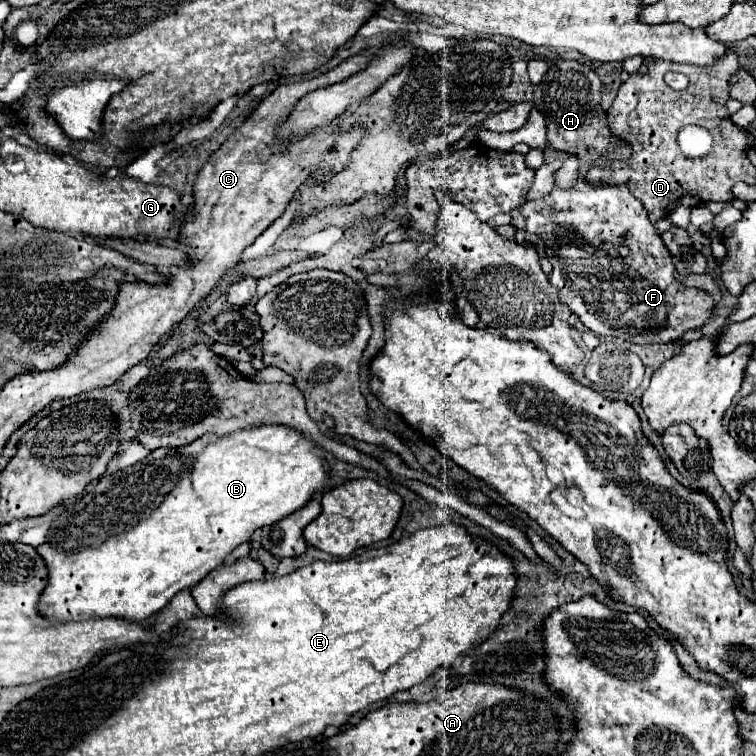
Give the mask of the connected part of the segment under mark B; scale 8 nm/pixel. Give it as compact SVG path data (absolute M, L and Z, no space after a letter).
M256 426L250 430L242 430L236 434L228 436L214 436L214 434L204 434L202 438L194 440L194 444L186 444L184 448L158 448L150 452L144 460L118 470L114 474L108 474L98 480L98 484L92 484L86 488L84 496L74 502L72 508L64 510L50 526L48 530L48 540L36 548L36 552L42 556L46 568L48 568L48 582L46 588L42 590L42 600L38 602L38 614L46 616L52 622L80 622L88 618L122 618L130 622L142 622L150 618L152 614L160 612L176 592L194 588L210 570L220 566L224 558L242 542L248 542L250 536L254 534L256 528L276 524L290 512L300 510L310 496L318 494L320 490L326 488L328 482L328 470L324 470L324 460L314 452L318 446L304 438L300 432L288 428L288 426Z

